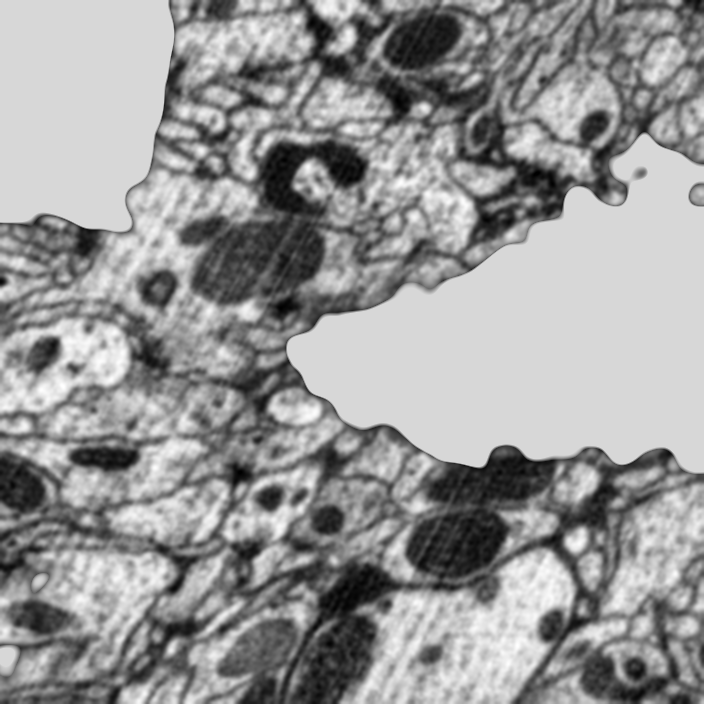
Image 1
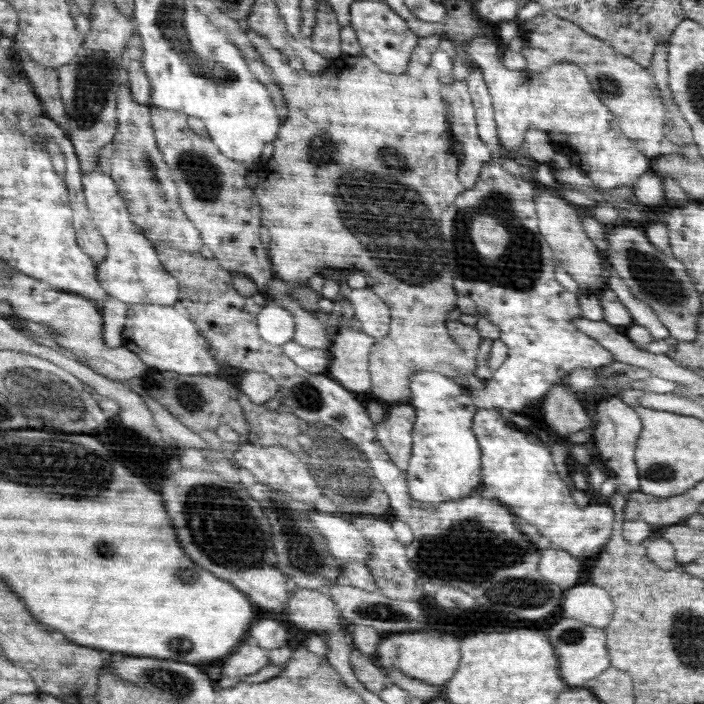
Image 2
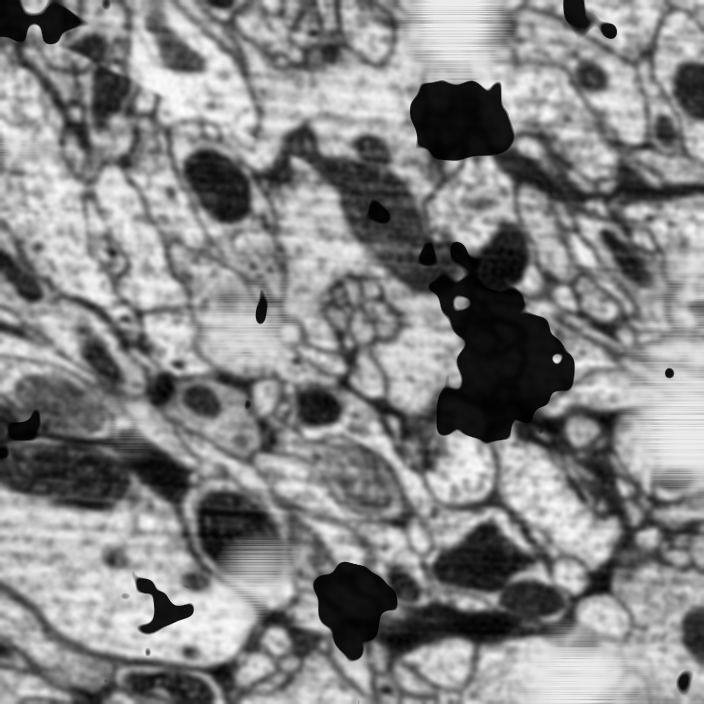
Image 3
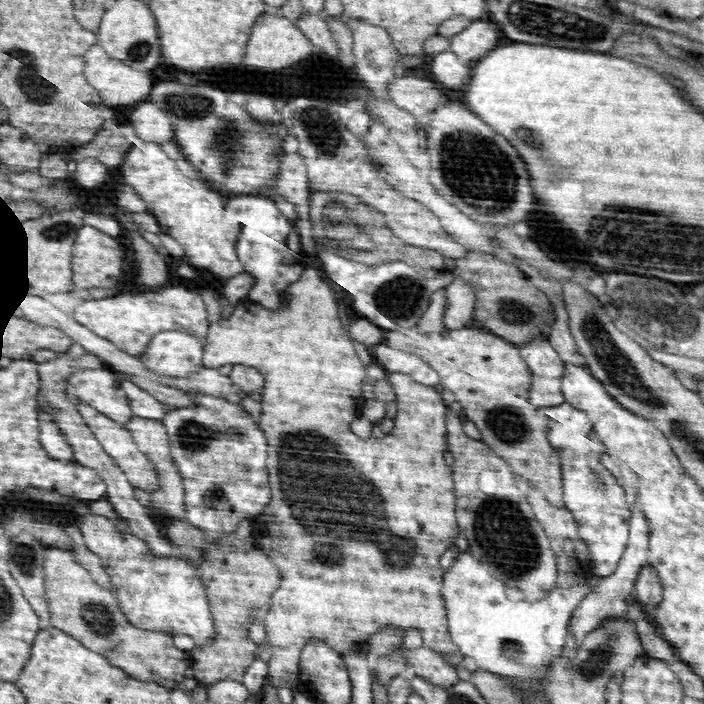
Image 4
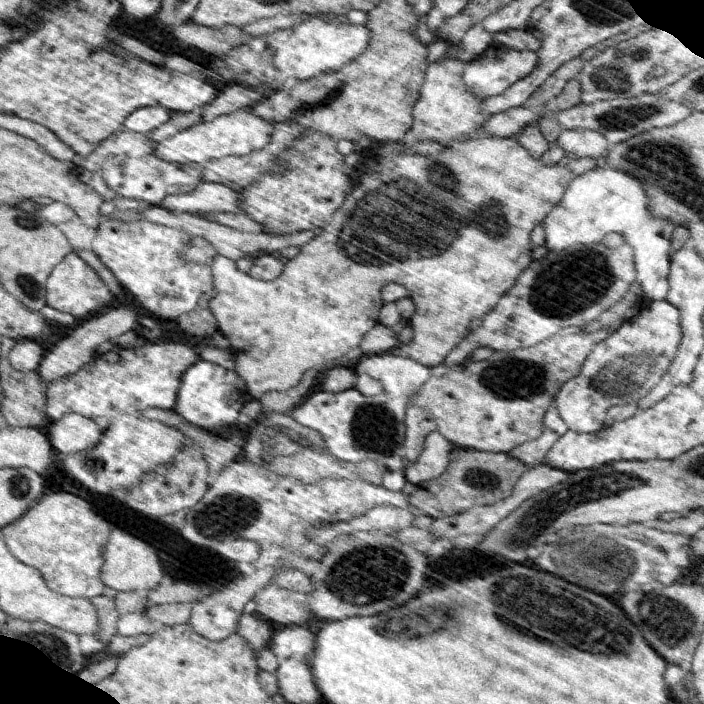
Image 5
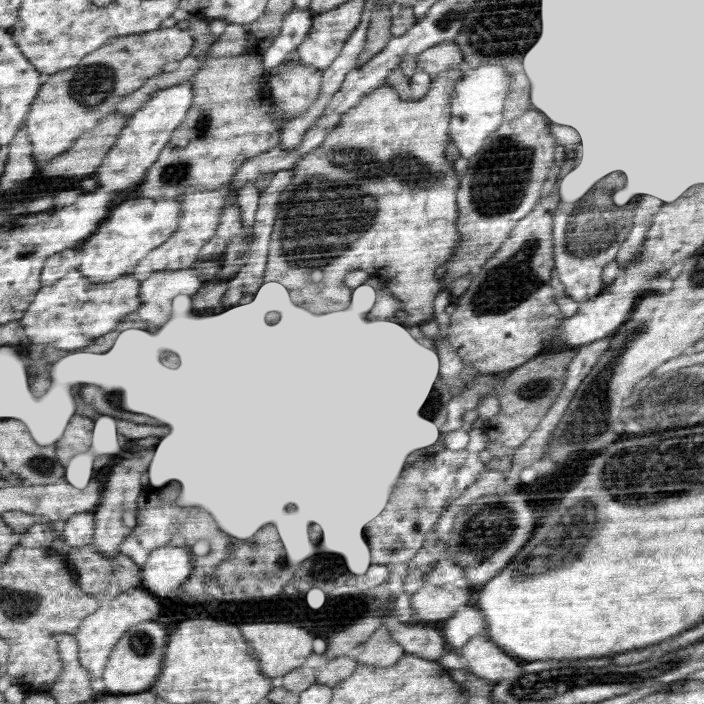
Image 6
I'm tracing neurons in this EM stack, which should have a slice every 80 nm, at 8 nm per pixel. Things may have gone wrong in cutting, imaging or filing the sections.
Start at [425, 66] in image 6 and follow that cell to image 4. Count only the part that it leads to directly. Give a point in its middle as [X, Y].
[429, 664]

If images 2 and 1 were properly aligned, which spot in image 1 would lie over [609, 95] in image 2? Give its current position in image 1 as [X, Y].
[227, 11]

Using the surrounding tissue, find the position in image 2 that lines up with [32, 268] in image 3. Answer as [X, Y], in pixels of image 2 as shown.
[16, 260]

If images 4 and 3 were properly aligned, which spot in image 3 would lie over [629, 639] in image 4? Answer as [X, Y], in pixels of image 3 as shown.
[93, 88]

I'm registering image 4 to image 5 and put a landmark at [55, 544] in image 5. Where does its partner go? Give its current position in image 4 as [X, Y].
[203, 21]

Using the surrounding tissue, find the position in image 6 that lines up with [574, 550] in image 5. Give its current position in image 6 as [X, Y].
[645, 401]

